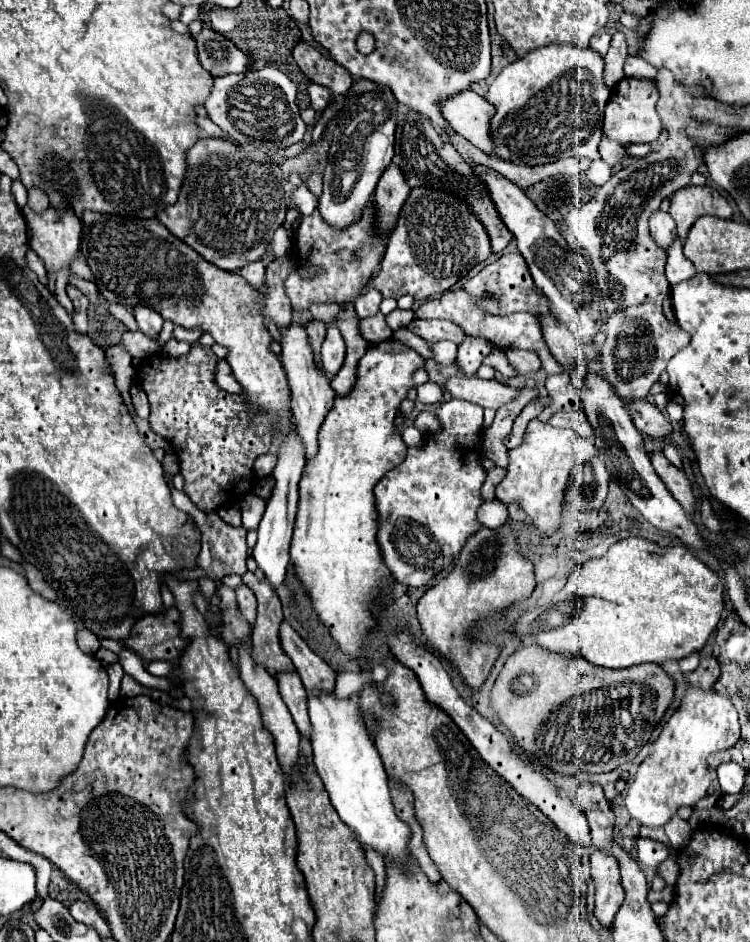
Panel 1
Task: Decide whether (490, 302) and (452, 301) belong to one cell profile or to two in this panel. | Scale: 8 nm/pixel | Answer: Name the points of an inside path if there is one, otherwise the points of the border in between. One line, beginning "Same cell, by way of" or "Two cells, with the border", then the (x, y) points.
Two cells, with the border (463, 289), (467, 291), (467, 294), (471, 295), (473, 302), (483, 312), (495, 316), (528, 312), (538, 317)

